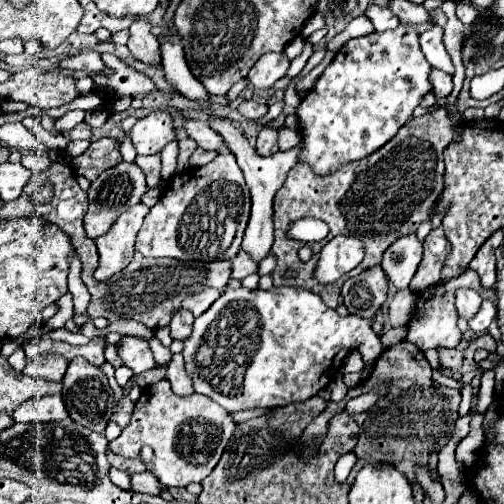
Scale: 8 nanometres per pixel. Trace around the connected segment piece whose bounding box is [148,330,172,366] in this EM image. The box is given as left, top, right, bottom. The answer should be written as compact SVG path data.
M153 330L153 337L148 341L149 346L153 352L156 363L160 366L167 365L172 357L172 352L168 347L164 347L159 339L156 337L156 331Z

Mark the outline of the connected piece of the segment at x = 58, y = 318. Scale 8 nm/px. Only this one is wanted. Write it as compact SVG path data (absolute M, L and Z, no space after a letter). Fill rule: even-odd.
M69 292L65 296L61 296L55 304L59 306L59 312L51 320L47 320L45 324L41 324L37 328L41 328L41 330L57 330L57 328L63 328L63 324L71 318L71 314L73 314L73 300L71 300Z

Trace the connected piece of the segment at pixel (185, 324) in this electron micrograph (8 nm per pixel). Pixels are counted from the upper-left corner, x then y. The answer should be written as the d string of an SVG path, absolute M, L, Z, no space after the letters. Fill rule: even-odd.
M179 310L179 312L173 316L171 324L169 324L169 328L171 328L171 336L173 336L175 340L181 340L181 342L187 340L187 336L191 336L193 320L195 320L195 316L191 316L191 312L187 312L187 310Z

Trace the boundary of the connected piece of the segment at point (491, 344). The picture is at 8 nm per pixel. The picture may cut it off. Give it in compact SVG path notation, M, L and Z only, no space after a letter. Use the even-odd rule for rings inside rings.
M486 333L485 336L479 336L479 338L471 340L471 342L469 342L469 346L467 346L467 350L469 350L469 352L473 352L473 350L477 350L478 348L483 348L489 353L494 353L497 349L497 343L494 338L489 336L489 333Z

